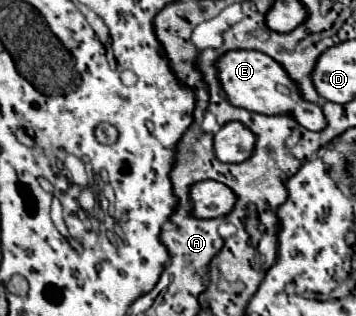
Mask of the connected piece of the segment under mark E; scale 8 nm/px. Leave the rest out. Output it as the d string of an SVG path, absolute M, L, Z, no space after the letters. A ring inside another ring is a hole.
M229 51L219 61L219 81L223 85L225 97L235 105L247 111L263 113L263 115L291 115L299 125L309 131L321 131L325 127L325 115L319 105L307 103L303 95L299 95L299 85L271 59L261 51ZM279 87L287 87L291 93L285 95Z

